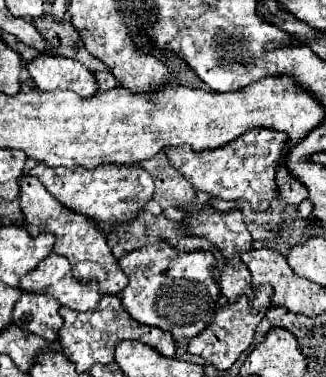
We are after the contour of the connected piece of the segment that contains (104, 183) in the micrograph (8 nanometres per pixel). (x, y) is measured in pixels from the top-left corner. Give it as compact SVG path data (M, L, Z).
M44 162L36 164L28 172L30 176L36 176L44 188L54 194L64 206L96 218L100 224L110 226L116 222L126 222L134 218L138 210L152 198L154 192L154 180L152 176L140 168L138 164L134 166L118 166L118 164L100 164L94 170L78 168L78 170L64 170L64 168L48 168Z

